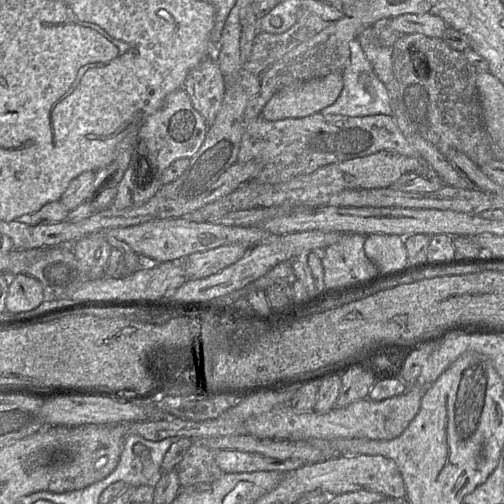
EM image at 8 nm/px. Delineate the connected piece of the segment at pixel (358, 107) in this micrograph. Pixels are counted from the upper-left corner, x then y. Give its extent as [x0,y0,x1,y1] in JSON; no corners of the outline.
[319,39,393,117]

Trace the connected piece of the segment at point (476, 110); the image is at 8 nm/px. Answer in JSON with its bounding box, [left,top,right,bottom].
[392,33,495,167]

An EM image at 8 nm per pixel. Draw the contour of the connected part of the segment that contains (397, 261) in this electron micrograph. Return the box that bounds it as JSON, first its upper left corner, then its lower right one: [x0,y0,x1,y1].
[364,235,408,277]

